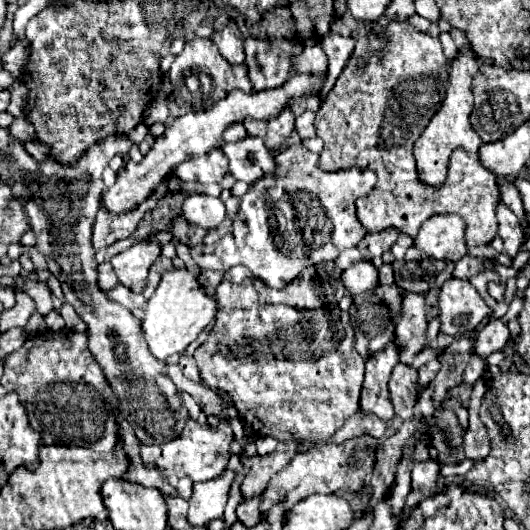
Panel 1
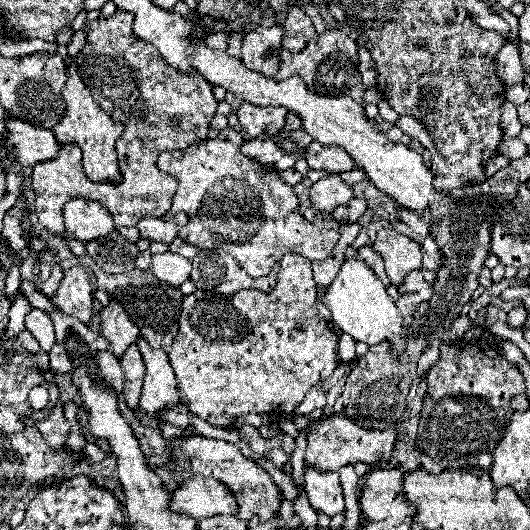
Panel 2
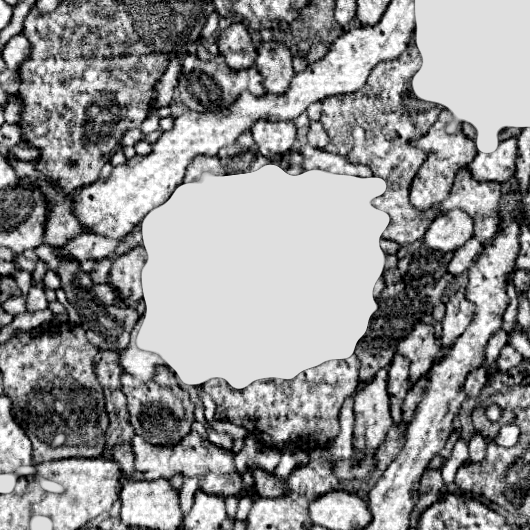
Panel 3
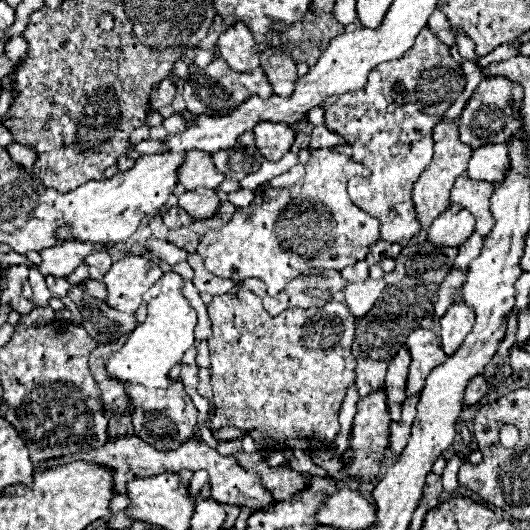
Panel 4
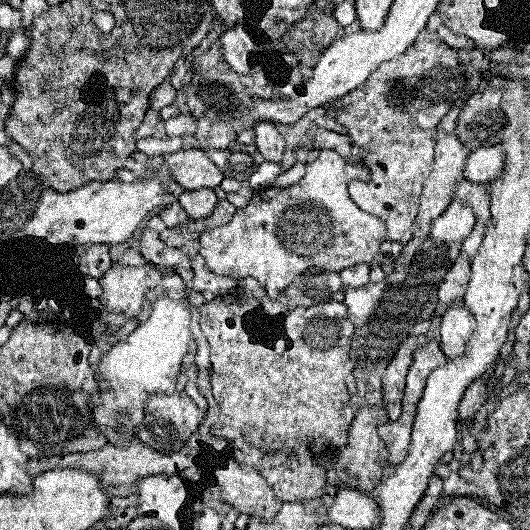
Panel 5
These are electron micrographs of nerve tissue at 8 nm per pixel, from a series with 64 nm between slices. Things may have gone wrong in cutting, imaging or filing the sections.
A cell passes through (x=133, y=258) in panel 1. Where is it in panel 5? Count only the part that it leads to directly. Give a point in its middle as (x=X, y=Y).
(x=124, y=287)

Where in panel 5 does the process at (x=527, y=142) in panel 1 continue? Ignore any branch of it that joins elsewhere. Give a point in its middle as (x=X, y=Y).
(x=481, y=167)

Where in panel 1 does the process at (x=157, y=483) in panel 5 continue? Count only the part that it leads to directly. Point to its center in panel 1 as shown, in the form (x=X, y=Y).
(x=139, y=510)

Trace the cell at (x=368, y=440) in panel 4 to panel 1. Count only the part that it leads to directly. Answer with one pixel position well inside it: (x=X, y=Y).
(x=375, y=395)

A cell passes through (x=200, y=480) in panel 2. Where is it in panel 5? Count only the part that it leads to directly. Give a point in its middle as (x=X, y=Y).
(x=353, y=509)

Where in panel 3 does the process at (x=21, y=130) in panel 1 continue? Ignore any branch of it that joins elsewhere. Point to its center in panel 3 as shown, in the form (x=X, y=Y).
(x=8, y=135)

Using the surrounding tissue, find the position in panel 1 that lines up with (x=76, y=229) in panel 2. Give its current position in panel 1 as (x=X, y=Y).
(x=457, y=244)

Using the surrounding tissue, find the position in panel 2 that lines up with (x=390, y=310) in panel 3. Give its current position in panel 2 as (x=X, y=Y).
(x=143, y=295)

